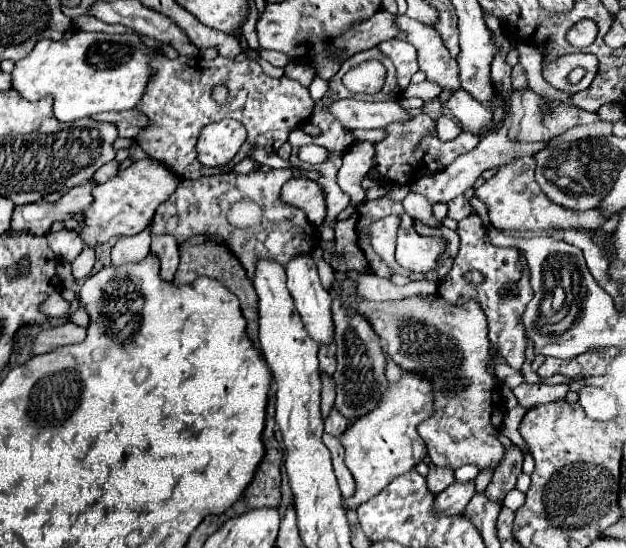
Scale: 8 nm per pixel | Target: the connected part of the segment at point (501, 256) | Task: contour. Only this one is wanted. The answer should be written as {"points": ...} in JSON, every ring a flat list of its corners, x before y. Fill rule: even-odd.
{"points":[[469,216,459,222,457,232,461,236,461,250,455,258,451,272,439,284,439,296,445,304,465,304,467,300,475,298,489,324,489,342,491,348,497,348,499,354,507,360,507,364,515,370,521,370,525,360,525,332,523,332,523,308,527,308,529,300,533,298,533,290,529,286,529,278,521,274,519,268,519,254,517,248,497,248,489,242,487,234,483,232,483,224,479,216],[465,270,477,270,485,276,485,284,473,288,463,278]]}

